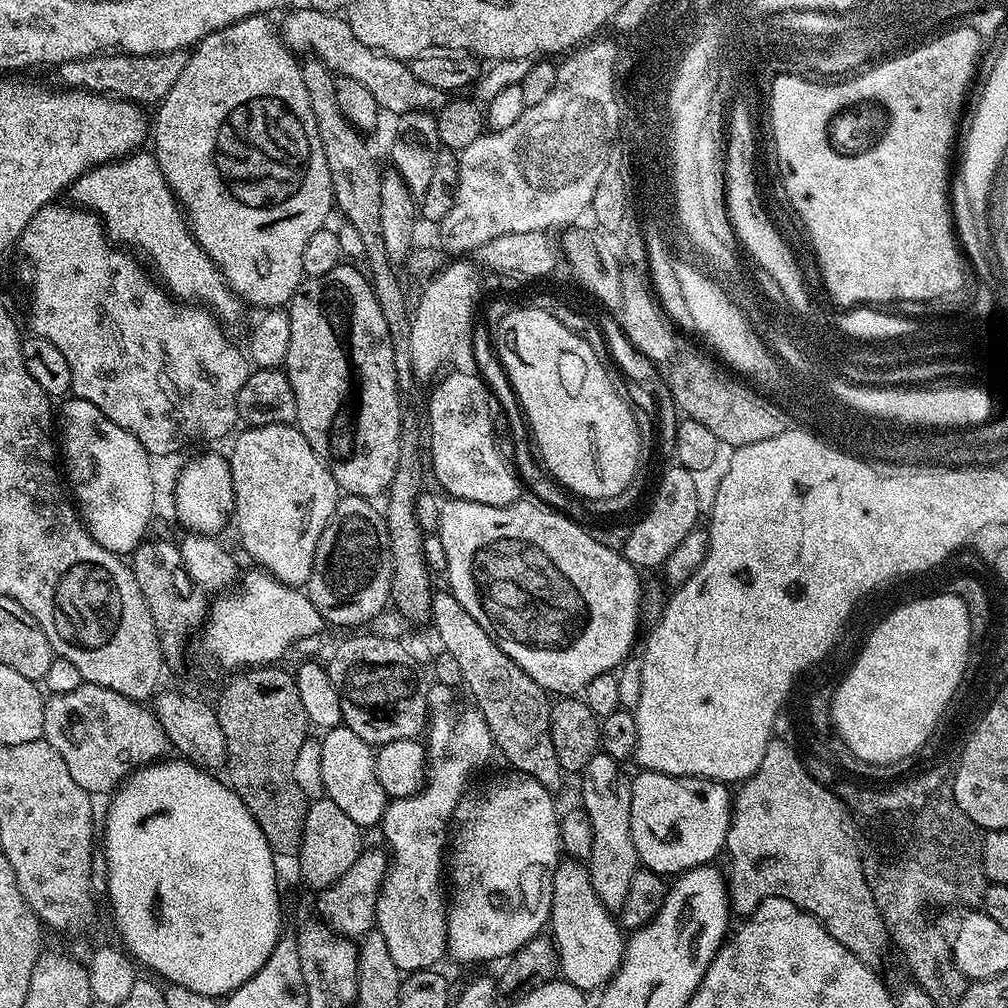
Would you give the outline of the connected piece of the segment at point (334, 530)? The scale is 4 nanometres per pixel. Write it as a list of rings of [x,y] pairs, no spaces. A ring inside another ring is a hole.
[[[341,495],[336,509],[318,538],[314,554],[314,566],[306,585],[308,601],[320,612],[320,617],[329,625],[356,630],[359,624],[372,622],[389,607],[392,594],[392,560],[388,547],[388,530],[381,509],[376,509],[371,499],[362,496]]]

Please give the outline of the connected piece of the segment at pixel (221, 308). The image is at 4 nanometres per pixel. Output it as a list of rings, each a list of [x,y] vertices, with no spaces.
[[[137,150],[121,160],[89,168],[73,181],[71,192],[71,199],[79,207],[87,208],[100,217],[104,231],[113,241],[133,244],[128,246],[141,248],[152,259],[160,274],[159,281],[173,297],[182,302],[196,301],[207,306],[225,325],[239,322],[240,297],[232,293],[224,282],[224,276],[216,269],[216,263],[193,238],[192,229],[151,151]]]

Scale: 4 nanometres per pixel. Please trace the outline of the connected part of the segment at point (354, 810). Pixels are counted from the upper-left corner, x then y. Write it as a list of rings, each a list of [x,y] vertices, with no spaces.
[[[347,726],[327,729],[320,740],[322,746],[322,780],[324,782],[324,796],[334,802],[356,825],[362,830],[368,830],[381,823],[384,811],[388,809],[390,797],[382,790],[382,782],[378,782],[376,773],[376,752],[373,745],[367,744],[354,730]]]

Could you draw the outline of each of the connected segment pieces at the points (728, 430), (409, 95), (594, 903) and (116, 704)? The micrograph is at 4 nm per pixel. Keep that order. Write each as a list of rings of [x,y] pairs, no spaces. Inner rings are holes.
[[[680,356],[672,364],[672,384],[676,389],[670,392],[675,405],[685,417],[702,422],[717,438],[721,445],[735,450],[747,444],[774,438],[785,430],[784,409],[779,403],[771,404],[756,392],[743,388],[724,372],[716,369],[712,360],[704,356]]]
[[[300,6],[297,12],[292,12],[285,18],[284,25],[281,23],[278,31],[284,45],[293,54],[308,52],[304,54],[311,54],[323,62],[336,76],[345,76],[360,82],[370,90],[370,94],[385,113],[393,112],[393,117],[399,118],[406,112],[439,110],[446,103],[445,93],[414,78],[411,67],[405,61],[366,46],[366,42],[362,42],[358,34],[354,34],[354,30],[343,15],[318,14],[318,10]]]
[[[561,859],[552,872],[550,933],[563,979],[585,994],[603,989],[621,966],[626,936],[611,911],[594,894],[587,867],[581,861]]]
[[[81,682],[74,690],[69,692],[54,692],[45,699],[43,739],[58,754],[62,754],[62,762],[70,766],[70,774],[82,790],[90,794],[96,792],[111,793],[133,770],[153,762],[159,762],[169,755],[170,745],[164,728],[160,725],[160,719],[155,711],[144,709],[143,703],[135,700],[127,700],[122,694],[114,690],[106,690],[97,684]]]

